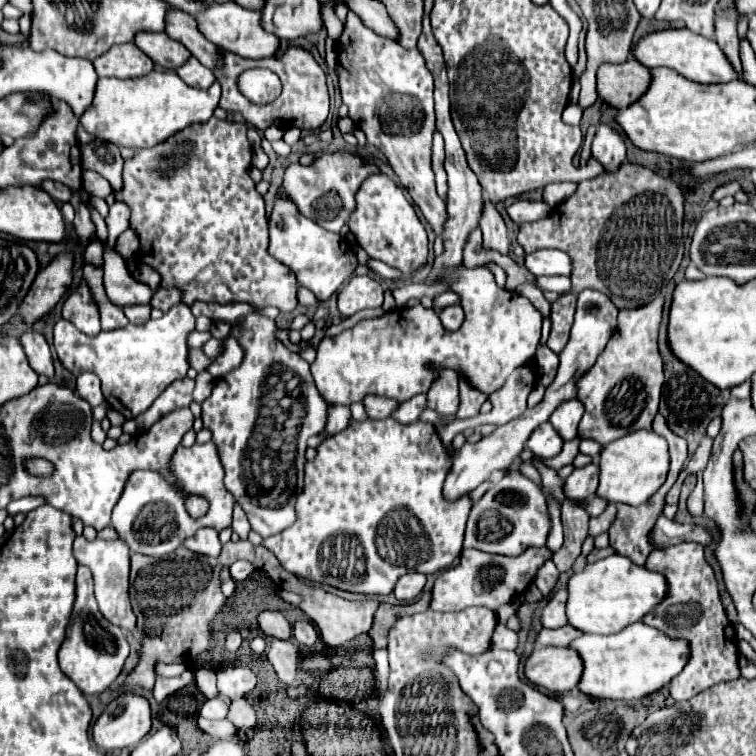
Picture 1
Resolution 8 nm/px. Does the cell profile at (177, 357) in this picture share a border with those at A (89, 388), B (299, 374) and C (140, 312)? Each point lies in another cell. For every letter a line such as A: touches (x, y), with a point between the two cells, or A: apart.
A: touches (99, 380)
B: touches (192, 312)
C: touches (139, 323)

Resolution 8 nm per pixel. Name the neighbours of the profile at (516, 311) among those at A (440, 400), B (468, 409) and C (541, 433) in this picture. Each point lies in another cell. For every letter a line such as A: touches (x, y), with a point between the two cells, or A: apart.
A: touches (449, 368)
B: touches (473, 385)
C: apart

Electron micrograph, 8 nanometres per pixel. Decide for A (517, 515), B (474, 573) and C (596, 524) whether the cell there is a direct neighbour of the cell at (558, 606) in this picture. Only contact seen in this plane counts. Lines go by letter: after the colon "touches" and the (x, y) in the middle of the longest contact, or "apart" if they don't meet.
A: apart
B: apart
C: apart

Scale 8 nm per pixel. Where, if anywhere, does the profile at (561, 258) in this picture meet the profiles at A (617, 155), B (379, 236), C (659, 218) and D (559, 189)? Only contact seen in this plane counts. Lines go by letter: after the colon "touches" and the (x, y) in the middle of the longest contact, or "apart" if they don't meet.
A: apart
B: apart
C: touches (561, 250)
D: apart

